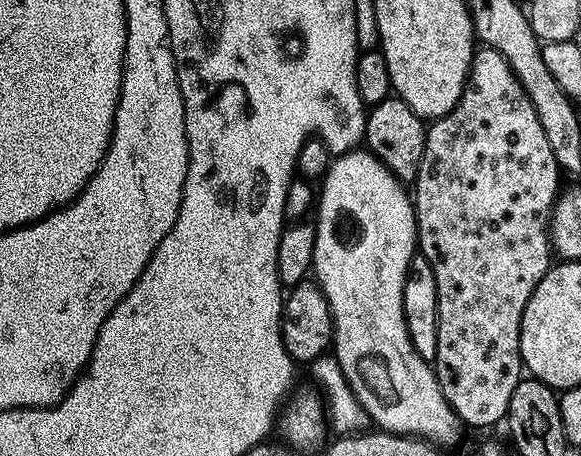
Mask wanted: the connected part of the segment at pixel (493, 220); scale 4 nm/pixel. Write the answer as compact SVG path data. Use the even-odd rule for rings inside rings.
M481 48L474 53L473 63L469 66L469 75L465 77L465 87L449 114L430 121L425 131L425 151L423 160L419 164L417 178L411 184L413 211L417 217L417 245L420 257L426 258L431 264L431 272L435 272L435 288L437 289L437 331L439 344L431 365L437 371L439 388L451 404L466 427L493 426L504 419L509 413L511 392L521 382L523 377L523 363L521 361L521 321L523 312L543 276L551 265L551 247L549 237L549 223L553 206L559 195L559 187L563 174L557 167L554 152L547 144L546 133L539 124L539 117L535 114L527 92L520 86L515 72L508 66L507 59L499 51Z

